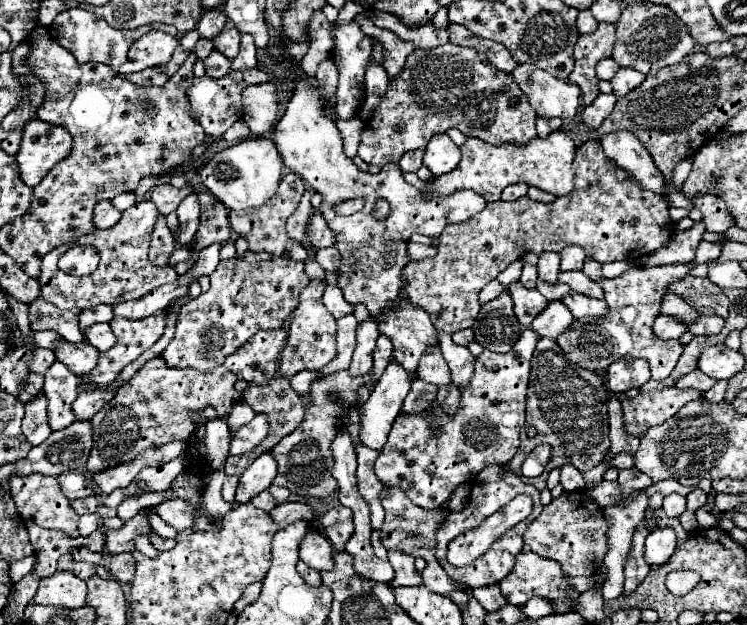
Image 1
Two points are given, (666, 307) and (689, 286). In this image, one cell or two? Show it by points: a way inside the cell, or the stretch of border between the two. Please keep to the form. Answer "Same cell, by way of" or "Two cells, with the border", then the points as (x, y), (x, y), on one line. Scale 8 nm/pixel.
Two cells, with the border (668, 291), (682, 296), (682, 299), (685, 299), (686, 303), (689, 303), (700, 315)

